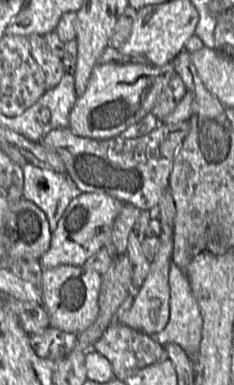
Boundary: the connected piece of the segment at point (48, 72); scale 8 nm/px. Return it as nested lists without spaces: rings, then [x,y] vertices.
[[[32,34],[28,40],[32,57],[43,71],[45,89],[56,87],[65,74],[62,59],[51,52],[43,36]]]

